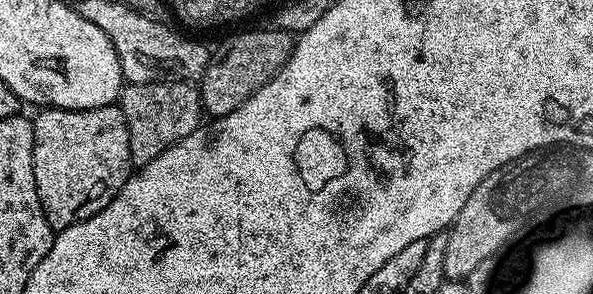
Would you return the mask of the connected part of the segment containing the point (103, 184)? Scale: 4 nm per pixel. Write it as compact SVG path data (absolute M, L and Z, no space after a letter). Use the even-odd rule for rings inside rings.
M119 105L98 107L88 111L66 111L60 107L53 107L40 110L38 114L39 116L34 116L33 119L35 184L49 225L56 232L60 232L69 225L80 223L101 213L101 209L105 209L105 205L113 201L121 185L125 185L128 175L133 171L129 129L125 125L122 106Z

